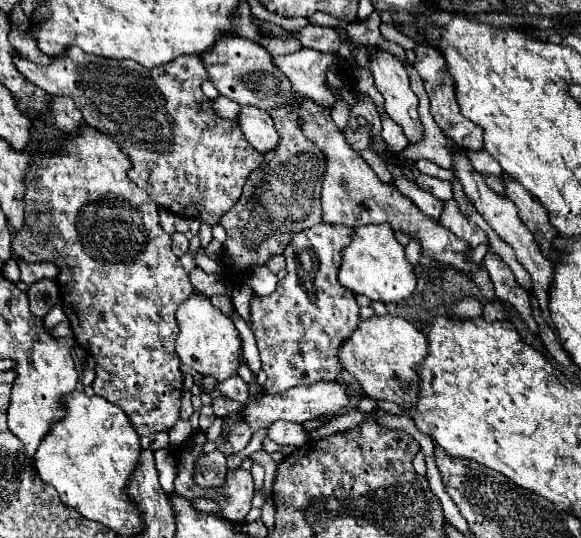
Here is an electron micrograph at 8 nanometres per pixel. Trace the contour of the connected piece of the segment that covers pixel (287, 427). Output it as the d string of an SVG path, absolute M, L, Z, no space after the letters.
M272 423L272 427L268 427L268 437L278 445L290 447L302 447L310 441L308 431L298 423Z

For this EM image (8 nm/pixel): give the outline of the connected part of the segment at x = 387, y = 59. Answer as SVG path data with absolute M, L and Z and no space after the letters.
M372 47L370 49L370 59L368 59L368 67L374 75L374 85L376 89L382 93L384 101L386 101L386 113L404 129L404 135L408 137L410 143L416 143L422 139L422 123L418 119L418 97L414 95L414 91L410 89L410 79L408 79L408 71L402 63L402 59L398 59L396 55L392 55L390 51L382 49L382 47Z

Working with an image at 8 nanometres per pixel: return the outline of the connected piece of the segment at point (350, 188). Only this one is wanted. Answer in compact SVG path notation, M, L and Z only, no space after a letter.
M292 95L286 107L292 115L300 115L302 123L300 129L302 133L312 139L312 143L318 143L318 147L326 155L326 171L324 171L324 181L322 181L322 221L324 223L344 223L348 227L358 227L358 225L370 225L370 223L390 223L394 233L406 233L412 239L418 239L420 249L426 257L450 265L456 271L472 277L476 269L482 267L482 263L474 263L468 259L468 253L472 247L464 243L462 239L456 239L448 227L444 227L440 221L424 215L408 197L404 197L394 185L382 183L372 167L346 143L344 133L334 125L330 117L330 109L318 107L316 101L302 97L302 95Z

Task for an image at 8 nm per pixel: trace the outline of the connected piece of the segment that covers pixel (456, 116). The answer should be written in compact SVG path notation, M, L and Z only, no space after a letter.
M416 45L414 53L416 53L414 69L420 73L420 77L424 81L426 93L430 97L430 111L434 115L434 121L462 149L474 149L474 151L482 149L482 131L480 131L480 127L476 127L476 123L472 123L470 119L464 119L464 115L460 115L460 109L456 105L456 97L454 97L454 81L446 69L446 61L440 55L440 51L436 51L428 45Z

